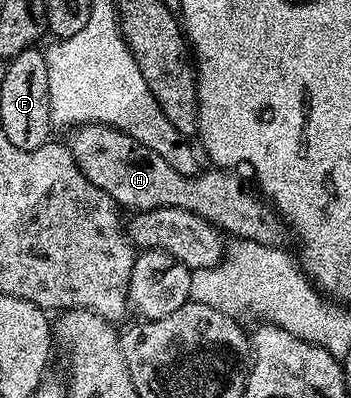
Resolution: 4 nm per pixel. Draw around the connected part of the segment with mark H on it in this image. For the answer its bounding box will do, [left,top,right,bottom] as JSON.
[67,122,287,248]

